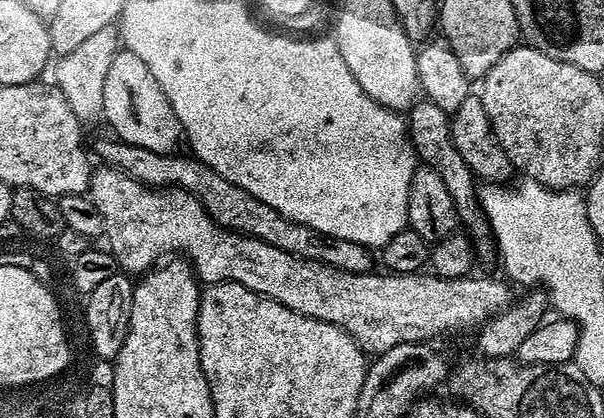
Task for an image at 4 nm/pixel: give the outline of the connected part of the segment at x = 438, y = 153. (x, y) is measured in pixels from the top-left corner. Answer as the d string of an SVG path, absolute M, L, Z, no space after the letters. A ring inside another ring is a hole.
M423 98L421 101L415 101L410 106L404 122L410 136L410 144L414 146L415 156L425 166L430 167L436 173L440 173L444 186L448 188L448 193L452 193L452 201L458 214L458 222L477 240L477 254L482 256L488 254L489 251L491 254L492 243L487 238L488 220L486 214L482 211L479 188L477 186L474 188L476 176L471 171L470 166L464 161L464 157L460 157L460 152L457 151L456 145L452 141L450 136L450 115L444 109L440 109L438 105L432 105L430 99ZM485 235L487 240L482 239ZM477 238L482 240L479 241Z

